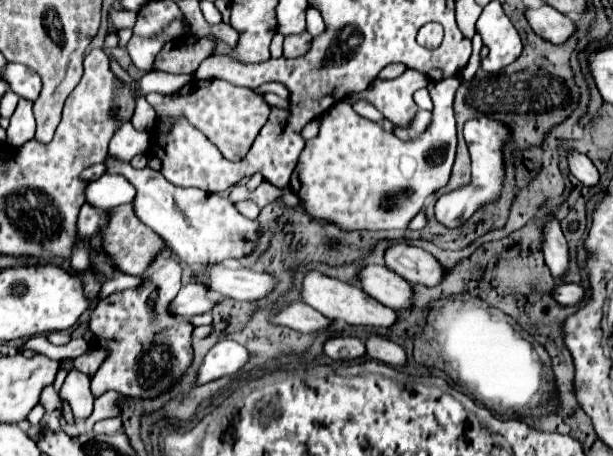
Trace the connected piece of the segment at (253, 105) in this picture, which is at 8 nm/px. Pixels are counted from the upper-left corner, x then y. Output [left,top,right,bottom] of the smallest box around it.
[145,79,271,161]

